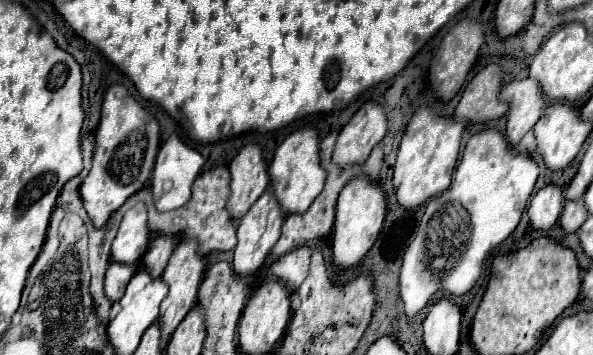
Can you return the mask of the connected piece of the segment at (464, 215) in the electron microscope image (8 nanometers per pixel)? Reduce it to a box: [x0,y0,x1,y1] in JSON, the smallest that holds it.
[400,130,538,320]

